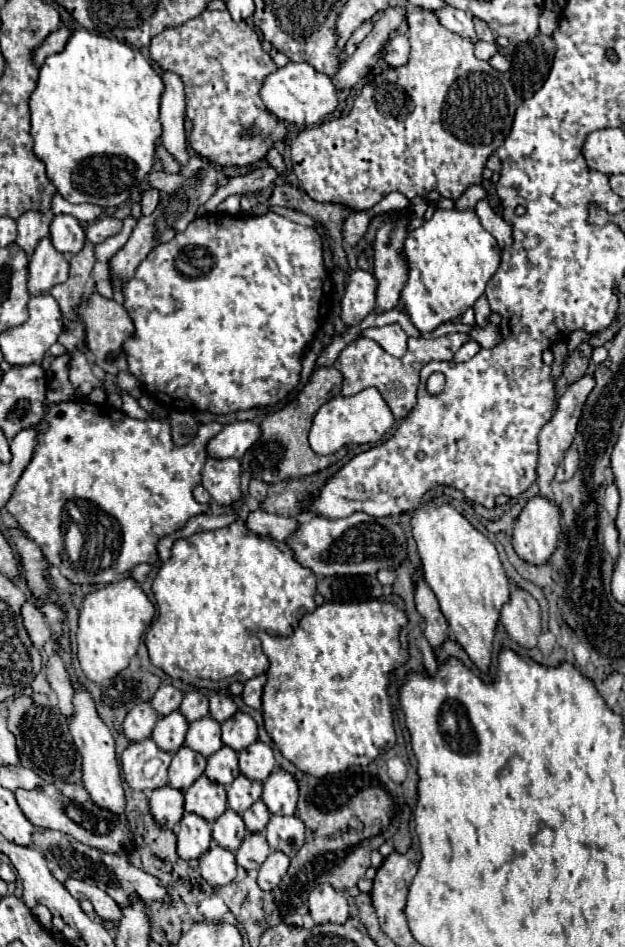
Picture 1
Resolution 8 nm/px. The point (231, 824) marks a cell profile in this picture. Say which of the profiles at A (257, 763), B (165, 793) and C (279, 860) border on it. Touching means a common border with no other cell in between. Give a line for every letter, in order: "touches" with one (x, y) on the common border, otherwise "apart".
A: apart
B: apart
C: apart

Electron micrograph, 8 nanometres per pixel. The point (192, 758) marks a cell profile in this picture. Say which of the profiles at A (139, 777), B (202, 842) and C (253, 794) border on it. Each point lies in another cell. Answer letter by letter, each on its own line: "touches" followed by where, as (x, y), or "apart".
A: touches (168, 768)
B: apart
C: apart

